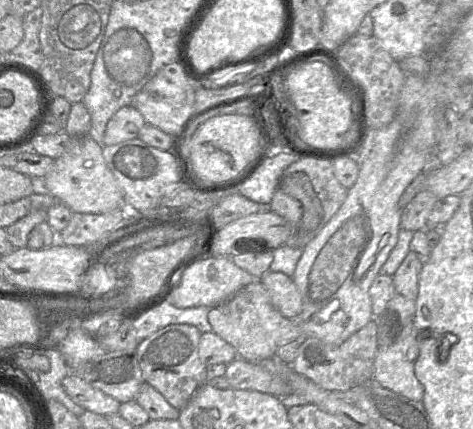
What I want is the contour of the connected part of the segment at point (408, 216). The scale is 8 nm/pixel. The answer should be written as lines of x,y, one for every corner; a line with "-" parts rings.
428,189
419,192
402,210
400,229
416,232
427,228
428,218
438,200

